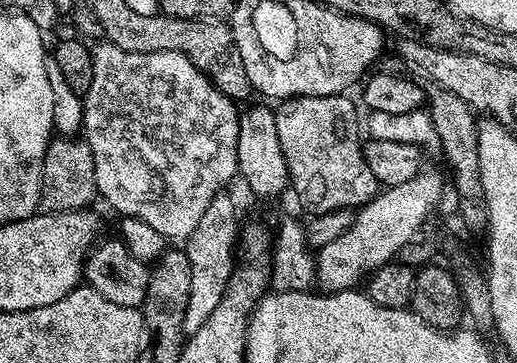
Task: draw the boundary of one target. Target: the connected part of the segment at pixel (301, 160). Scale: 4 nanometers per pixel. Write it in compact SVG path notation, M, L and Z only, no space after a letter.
M346 95L288 97L279 104L282 106L277 106L274 114L280 151L284 151L284 163L290 172L288 185L292 193L294 189L307 214L331 213L337 209L357 211L380 192L376 175L372 175L362 154L364 137L358 134L358 109L348 98Z

